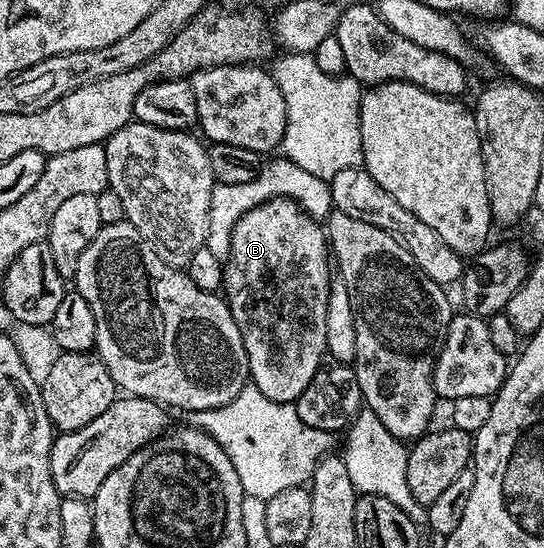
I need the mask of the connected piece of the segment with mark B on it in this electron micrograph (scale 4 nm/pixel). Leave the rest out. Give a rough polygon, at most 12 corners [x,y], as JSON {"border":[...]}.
{"border":[[291,198],[235,224],[223,298],[249,377],[296,403],[327,352],[327,231]]}

